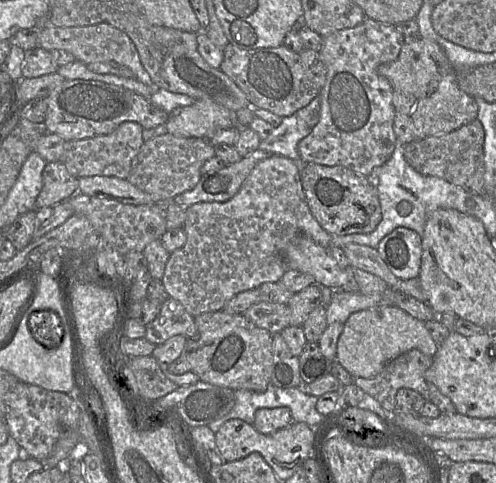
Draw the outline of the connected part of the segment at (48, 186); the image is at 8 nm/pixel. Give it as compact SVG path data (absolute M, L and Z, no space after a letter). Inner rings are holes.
M60 160L46 163L42 179L35 210L67 201L78 192L79 178L72 175Z

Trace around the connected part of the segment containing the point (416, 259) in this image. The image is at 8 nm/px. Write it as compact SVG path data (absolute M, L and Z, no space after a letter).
M395 228L379 242L377 250L390 271L400 280L419 276L422 237L414 230Z

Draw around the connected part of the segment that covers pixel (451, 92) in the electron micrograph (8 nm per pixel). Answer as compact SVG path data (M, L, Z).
M420 36L408 38L398 58L381 64L377 71L392 86L394 132L401 144L452 132L478 117L476 100L460 88L456 68L433 40Z

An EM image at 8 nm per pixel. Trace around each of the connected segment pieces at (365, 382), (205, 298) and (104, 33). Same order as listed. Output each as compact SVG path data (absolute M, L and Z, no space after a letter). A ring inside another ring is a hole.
M412 349L390 361L373 378L353 378L353 383L392 413L396 410L396 394L401 388L420 393L429 401L429 387L424 373L432 364L432 358L417 349Z
M272 155L271 157L257 163L242 183L238 193L230 200L226 202L200 202L187 207L184 230L187 235L186 243L182 248L177 249L170 254L165 267L162 283L169 297L179 301L184 306L186 311L193 317L208 312L222 310L224 305L229 300L241 292L257 289L264 283L280 281L282 276L288 270L287 264L284 260L284 249L287 243L296 235L304 235L325 249L330 249L331 240L331 235L317 223L315 217L311 214L302 188L300 171L298 170L296 163L293 160L281 155Z
M107 23L76 27L55 27L47 24L44 27L40 27L38 47L48 51L55 49L66 50L76 60L86 65L93 62L115 62L124 65L133 72L134 77L139 82L156 88L150 75L142 65L139 53L132 40L126 33Z

